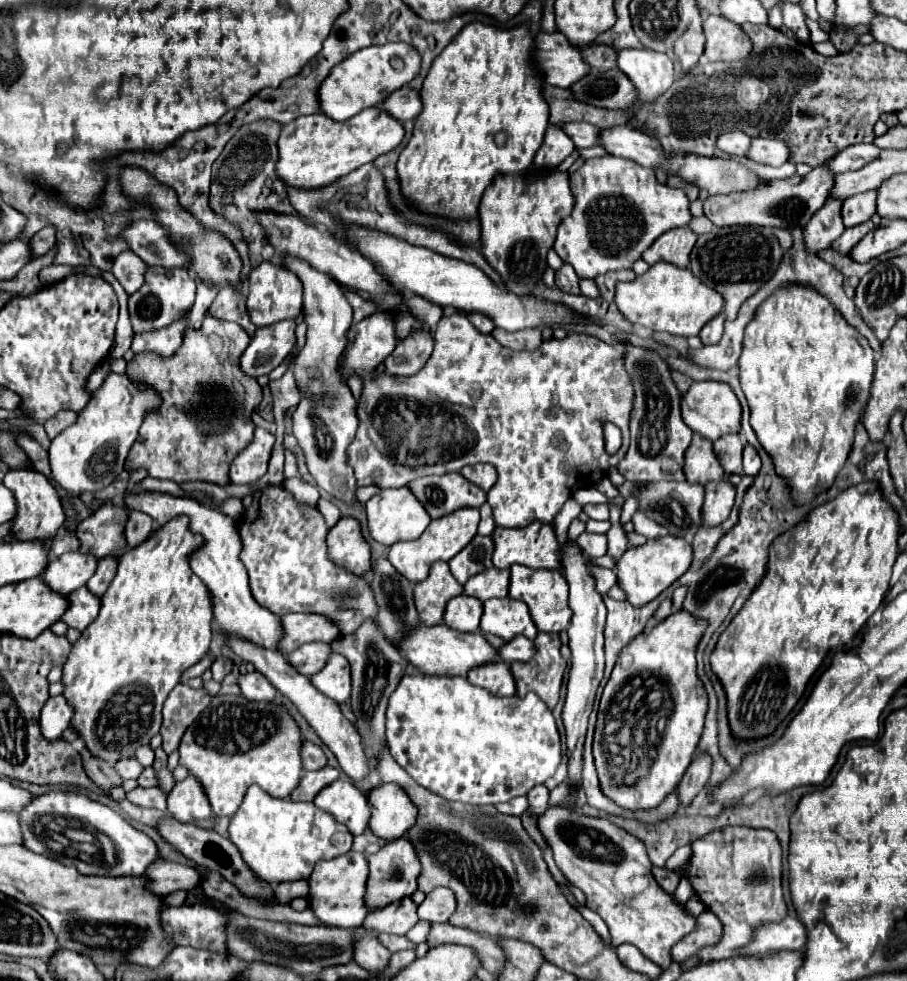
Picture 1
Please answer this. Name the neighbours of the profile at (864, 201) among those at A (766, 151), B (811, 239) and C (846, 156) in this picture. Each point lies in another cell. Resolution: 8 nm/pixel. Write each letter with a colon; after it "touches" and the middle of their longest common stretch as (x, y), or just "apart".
A: apart
B: touches (840, 216)
C: apart

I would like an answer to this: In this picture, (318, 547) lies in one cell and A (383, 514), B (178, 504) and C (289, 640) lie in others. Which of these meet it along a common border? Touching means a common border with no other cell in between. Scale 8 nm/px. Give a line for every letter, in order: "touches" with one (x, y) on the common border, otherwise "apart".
A: apart
B: touches (248, 577)
C: touches (315, 615)

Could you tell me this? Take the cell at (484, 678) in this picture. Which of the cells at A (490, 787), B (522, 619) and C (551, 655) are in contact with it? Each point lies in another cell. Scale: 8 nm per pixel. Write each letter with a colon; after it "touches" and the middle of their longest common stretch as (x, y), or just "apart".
A: touches (486, 689)
B: apart
C: touches (513, 678)

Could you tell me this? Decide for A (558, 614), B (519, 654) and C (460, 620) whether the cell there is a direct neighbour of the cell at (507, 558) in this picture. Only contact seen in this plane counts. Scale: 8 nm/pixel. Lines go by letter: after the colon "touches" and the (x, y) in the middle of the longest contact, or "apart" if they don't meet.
A: touches (534, 568)
B: apart
C: apart

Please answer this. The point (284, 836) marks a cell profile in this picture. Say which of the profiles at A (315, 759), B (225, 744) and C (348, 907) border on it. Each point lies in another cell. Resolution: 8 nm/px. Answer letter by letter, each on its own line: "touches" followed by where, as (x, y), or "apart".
A: apart
B: touches (260, 788)
C: touches (326, 859)

